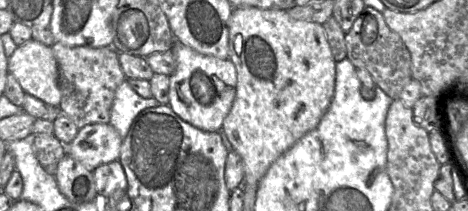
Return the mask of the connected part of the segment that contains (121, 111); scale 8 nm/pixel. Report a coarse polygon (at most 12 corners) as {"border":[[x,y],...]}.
{"border":[[126,78],[116,90],[109,123],[124,140],[135,118],[159,105]]}

